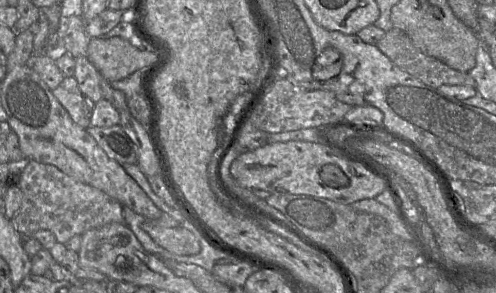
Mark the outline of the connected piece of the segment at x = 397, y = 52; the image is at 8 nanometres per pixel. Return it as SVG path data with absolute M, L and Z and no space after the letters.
M397 28L387 31L376 46L397 67L429 87L460 85L477 89L477 82L469 73L452 69L442 61L423 54L408 35Z

